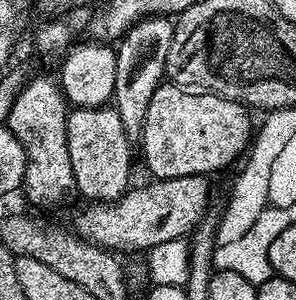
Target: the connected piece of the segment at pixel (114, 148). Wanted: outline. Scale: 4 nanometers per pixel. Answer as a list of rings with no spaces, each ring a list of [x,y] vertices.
[[[73,107],[68,113],[66,138],[70,146],[70,167],[74,170],[76,192],[84,195],[85,201],[111,204],[128,191],[134,148],[122,126],[122,118],[118,118],[115,107]]]

